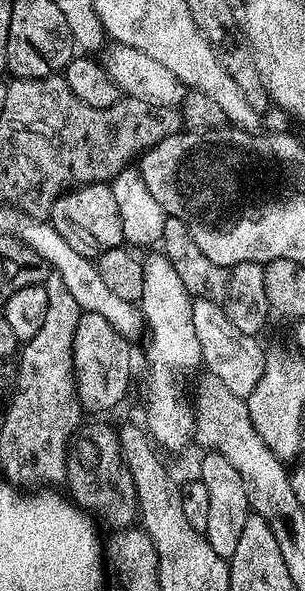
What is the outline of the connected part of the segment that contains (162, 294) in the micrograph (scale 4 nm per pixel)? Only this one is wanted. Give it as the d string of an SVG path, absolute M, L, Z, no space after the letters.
M156 254L145 263L142 298L138 301L148 336L148 409L144 416L148 419L149 437L165 453L180 452L188 443L191 445L196 431L194 404L188 401L188 375L196 367L199 369L202 361L198 334L194 334L192 302L182 278L178 278L178 270L163 255Z

